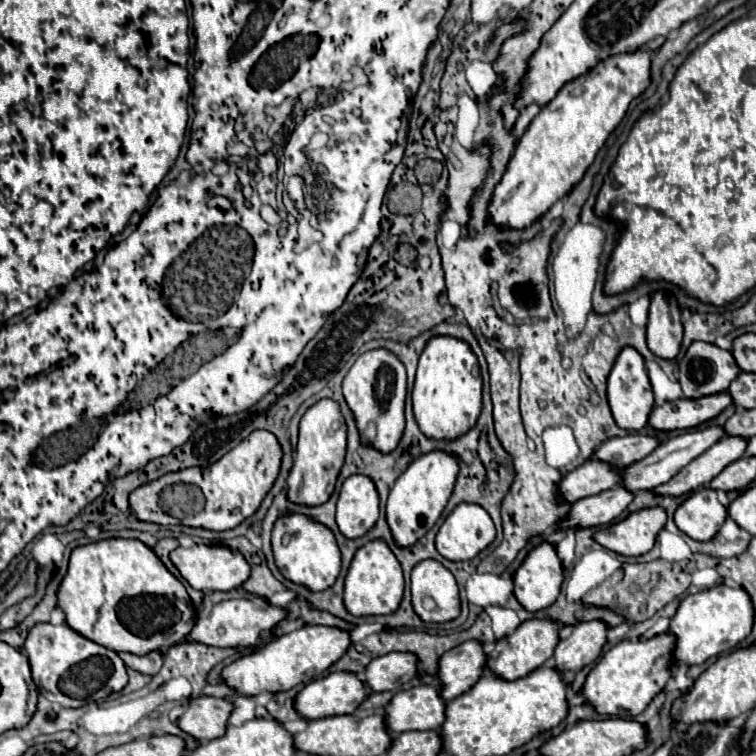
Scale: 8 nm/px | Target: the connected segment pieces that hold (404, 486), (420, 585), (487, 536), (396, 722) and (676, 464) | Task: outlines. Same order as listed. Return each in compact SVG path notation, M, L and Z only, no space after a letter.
M432 450L428 454L422 454L420 458L412 460L408 470L400 474L394 488L388 496L386 506L386 518L390 524L390 530L394 534L394 540L398 546L410 546L418 538L422 538L440 518L452 490L456 484L460 472L460 464L456 462L454 454L448 454L444 450Z
M424 560L414 566L412 606L424 622L448 622L460 614L456 580L440 562Z
M462 502L442 522L436 548L448 560L470 560L496 536L492 518L482 506Z
M422 684L398 692L386 708L388 730L394 734L406 730L436 730L444 724L446 702L440 684Z
M708 426L708 428L696 428L696 430L688 430L676 438L670 438L666 442L662 442L652 454L648 454L646 458L630 464L624 470L624 486L632 492L636 490L654 490L660 484L666 484L680 468L684 468L690 460L694 460L696 456L700 456L704 450L708 450L712 444L716 444L720 438L724 436L724 426Z

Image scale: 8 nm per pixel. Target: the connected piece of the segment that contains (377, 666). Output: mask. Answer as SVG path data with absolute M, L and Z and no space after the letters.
M390 652L380 658L374 658L364 670L364 682L376 690L398 690L408 684L418 670L420 660L412 652Z

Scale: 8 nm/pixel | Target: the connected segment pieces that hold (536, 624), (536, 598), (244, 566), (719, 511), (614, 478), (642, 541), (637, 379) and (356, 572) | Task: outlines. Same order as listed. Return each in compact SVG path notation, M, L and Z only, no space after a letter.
M530 618L530 620L522 622L514 634L496 642L496 648L488 656L488 670L492 670L494 674L500 674L500 678L508 678L508 680L522 678L522 676L530 674L532 670L540 668L544 662L548 662L552 658L558 642L560 642L560 624L556 620Z
M540 542L514 574L514 596L526 610L536 612L556 600L562 580L564 568L556 548L550 542Z
M194 544L192 548L176 548L170 554L172 562L180 570L180 574L190 582L192 588L196 590L234 590L240 588L248 578L250 578L250 566L244 560L244 556L238 550L230 550L228 546L204 546L204 544Z
M700 488L700 490L696 490L696 492L692 492L678 508L676 508L676 512L674 512L674 522L676 522L676 526L684 532L684 534L688 534L690 538L694 538L694 540L710 540L716 532L718 532L718 528L720 528L720 524L726 520L726 508L718 502L718 494L716 494L716 490L712 490L712 488Z
M592 458L568 472L558 486L558 492L568 502L576 502L580 498L610 490L616 484L620 484L620 470L612 470L612 466L604 466L604 462L596 462L596 458Z
M650 506L630 512L622 522L616 522L608 528L598 528L592 538L604 548L622 556L640 556L654 546L654 540L664 524L664 508Z
M624 346L616 356L616 362L608 376L608 402L614 414L614 420L624 430L640 430L648 422L648 414L654 408L654 396L648 380L648 370L640 352L632 346Z
M378 538L356 550L344 584L344 604L350 614L354 616L390 614L398 608L402 600L402 592L404 592L404 576L400 570L400 562L392 554L388 542Z

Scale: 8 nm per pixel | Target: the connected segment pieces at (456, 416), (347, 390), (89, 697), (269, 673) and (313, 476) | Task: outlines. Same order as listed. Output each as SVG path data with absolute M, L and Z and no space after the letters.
M432 336L420 354L412 408L420 430L428 438L458 438L474 426L482 408L482 376L478 358L466 340L454 336Z
M374 348L364 352L346 374L342 390L350 410L354 412L362 442L372 444L382 452L394 450L404 432L406 368L400 358L386 348Z
M36 624L26 638L24 650L30 660L32 680L40 694L64 708L80 708L90 702L100 702L128 684L126 666L114 650L84 638L66 624Z
M304 626L290 634L280 636L278 640L266 644L260 652L244 656L224 668L224 678L228 686L236 688L244 696L258 696L260 692L282 692L298 684L308 684L314 676L328 670L336 660L340 660L348 646L350 634L334 626Z
M322 398L306 410L306 414L300 420L300 434L298 434L298 446L296 446L296 454L294 454L294 466L292 466L288 482L286 482L288 498L292 502L318 506L330 498L336 478L340 474L340 468L344 464L346 438L348 438L348 428L346 428L340 404L336 400Z

